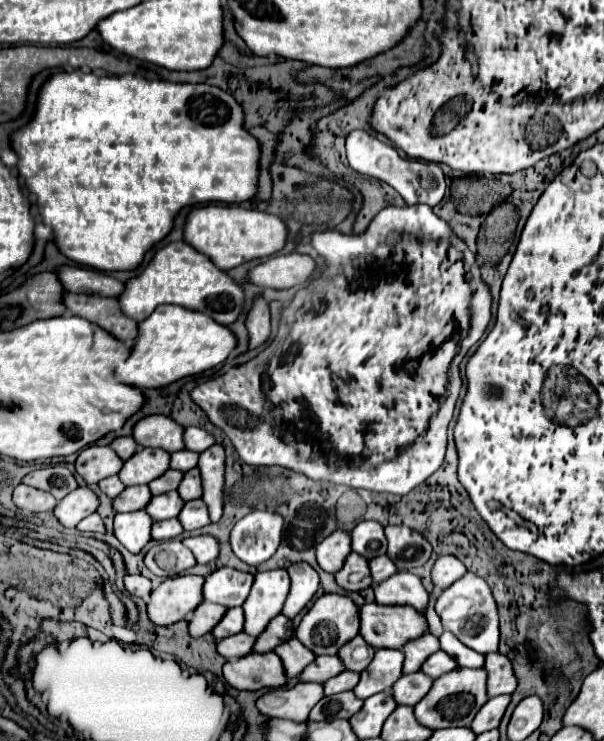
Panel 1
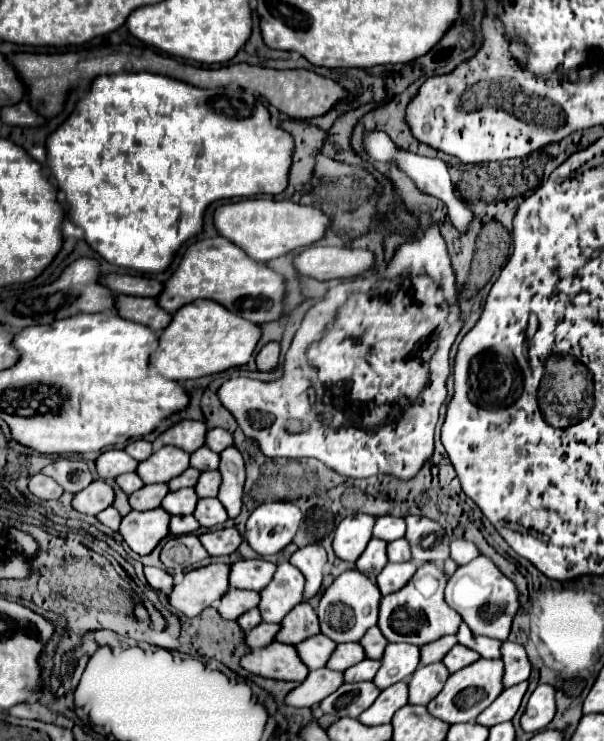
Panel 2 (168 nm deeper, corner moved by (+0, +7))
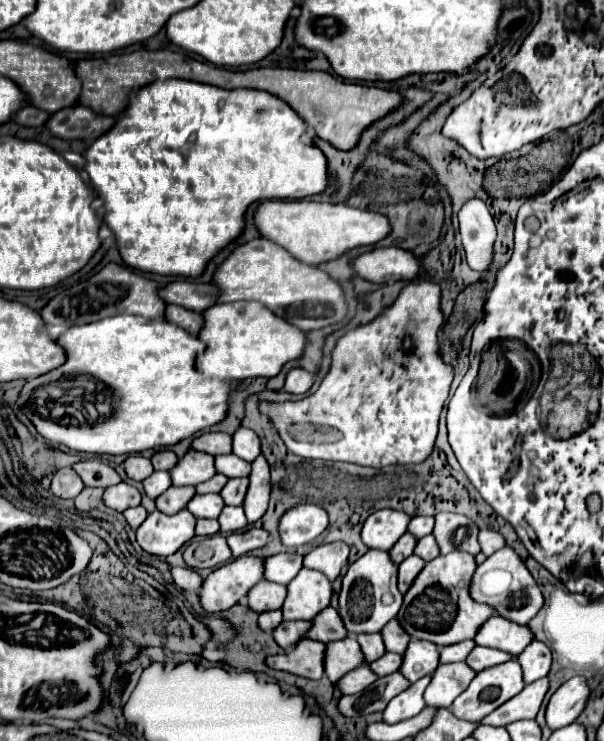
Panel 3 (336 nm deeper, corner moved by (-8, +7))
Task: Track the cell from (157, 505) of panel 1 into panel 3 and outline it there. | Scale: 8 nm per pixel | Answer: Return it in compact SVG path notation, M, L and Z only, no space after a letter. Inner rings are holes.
M206 493L206 495L196 495L190 499L186 509L194 517L206 517L206 519L216 519L220 515L220 509L224 507L224 501L218 493Z

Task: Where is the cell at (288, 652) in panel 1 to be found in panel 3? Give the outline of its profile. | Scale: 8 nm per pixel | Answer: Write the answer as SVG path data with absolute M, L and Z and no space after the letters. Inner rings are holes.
M348 635L340 641L332 641L326 645L324 669L326 669L326 677L332 683L336 683L344 673L356 669L358 665L364 665L364 659L356 637Z

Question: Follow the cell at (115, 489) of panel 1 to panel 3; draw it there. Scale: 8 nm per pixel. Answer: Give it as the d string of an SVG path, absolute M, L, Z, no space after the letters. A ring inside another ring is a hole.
M154 471L150 477L146 477L146 479L142 481L142 485L144 485L146 495L148 495L150 499L154 499L154 497L158 497L160 493L164 493L172 483L168 481L168 471Z

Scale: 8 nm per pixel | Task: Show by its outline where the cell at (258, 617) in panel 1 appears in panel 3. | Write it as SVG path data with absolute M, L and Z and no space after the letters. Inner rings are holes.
M302 567L288 583L288 595L282 605L284 621L310 621L320 609L328 607L332 583L318 571Z

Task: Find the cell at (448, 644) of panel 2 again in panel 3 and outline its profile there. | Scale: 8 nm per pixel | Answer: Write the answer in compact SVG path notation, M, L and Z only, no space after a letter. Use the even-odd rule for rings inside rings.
M460 641L456 645L446 645L440 647L440 663L454 663L454 661L464 661L468 653L474 649L474 641Z

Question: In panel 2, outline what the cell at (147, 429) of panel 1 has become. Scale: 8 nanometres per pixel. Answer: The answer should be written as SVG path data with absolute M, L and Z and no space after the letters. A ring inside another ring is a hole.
M180 421L178 425L174 425L166 433L162 433L154 445L156 447L174 445L174 447L180 447L188 453L194 453L196 449L200 449L204 445L206 431L208 431L208 427L200 421Z

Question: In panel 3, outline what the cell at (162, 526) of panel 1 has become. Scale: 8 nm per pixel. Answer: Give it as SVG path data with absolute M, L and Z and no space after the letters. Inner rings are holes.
M198 519L196 521L196 535L206 537L206 535L214 535L218 531L220 531L220 525L216 519Z

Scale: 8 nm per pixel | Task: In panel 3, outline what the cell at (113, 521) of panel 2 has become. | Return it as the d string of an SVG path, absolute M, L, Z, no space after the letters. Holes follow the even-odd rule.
M134 507L134 509L126 509L124 513L124 519L126 519L126 523L132 527L132 529L138 529L140 527L140 523L146 519L146 509L144 507Z

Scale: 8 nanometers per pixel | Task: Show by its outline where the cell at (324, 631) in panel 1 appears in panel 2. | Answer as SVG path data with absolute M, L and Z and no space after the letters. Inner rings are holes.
M358 569L344 571L340 577L334 579L334 583L326 589L326 593L320 599L318 617L320 617L320 629L326 637L330 637L336 643L348 643L348 641L360 641L364 633L376 625L378 621L378 607L380 607L380 589L376 581L360 573Z

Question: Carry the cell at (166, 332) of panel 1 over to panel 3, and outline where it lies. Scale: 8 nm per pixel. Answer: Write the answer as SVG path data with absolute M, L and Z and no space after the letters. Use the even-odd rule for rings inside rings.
M216 303L204 313L204 329L200 329L198 339L204 341L204 349L196 357L196 369L208 377L218 377L226 381L240 381L246 377L274 377L280 373L282 365L294 361L302 355L306 333L280 321L274 313L268 313L260 303Z

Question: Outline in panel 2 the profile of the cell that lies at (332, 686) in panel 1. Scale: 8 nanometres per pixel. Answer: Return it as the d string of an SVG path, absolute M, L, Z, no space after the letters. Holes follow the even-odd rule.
M364 659L358 665L354 665L352 669L346 669L344 677L346 677L346 683L352 683L352 681L372 681L374 675L378 673L378 669L380 669L380 661Z

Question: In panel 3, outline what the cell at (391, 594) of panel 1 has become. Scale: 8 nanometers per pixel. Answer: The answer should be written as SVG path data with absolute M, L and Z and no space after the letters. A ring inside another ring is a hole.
M416 555L406 557L400 565L398 565L398 589L400 593L406 593L408 587L412 585L412 581L416 579L416 575L420 573L420 569L426 565L426 561L422 561Z

